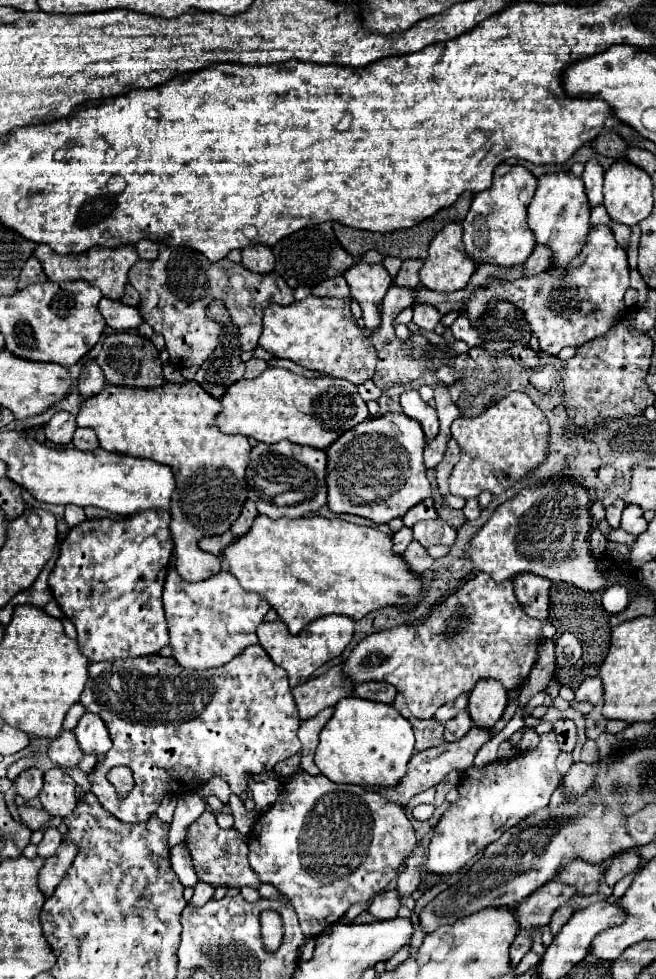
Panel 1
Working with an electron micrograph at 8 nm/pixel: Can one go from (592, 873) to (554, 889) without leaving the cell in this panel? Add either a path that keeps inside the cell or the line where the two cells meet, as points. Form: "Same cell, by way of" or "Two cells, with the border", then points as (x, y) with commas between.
Two cells, with the border (556, 878), (564, 882), (565, 884), (574, 886), (577, 891), (577, 894)

